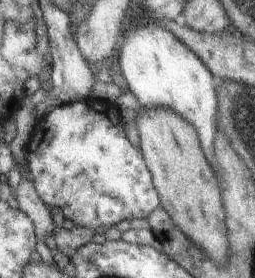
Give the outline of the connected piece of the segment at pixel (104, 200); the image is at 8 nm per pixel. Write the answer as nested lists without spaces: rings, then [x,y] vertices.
[[[90,96],[84,101],[72,102],[61,104],[53,107],[45,116],[41,116],[33,126],[32,137],[29,138],[29,142],[26,146],[26,164],[30,171],[30,178],[34,182],[35,190],[41,198],[41,202],[53,212],[53,208],[61,209],[65,220],[70,220],[77,224],[78,227],[87,227],[95,229],[97,227],[111,227],[115,225],[126,226],[134,218],[148,218],[149,214],[160,206],[159,195],[153,186],[152,176],[147,166],[145,166],[145,160],[138,148],[133,148],[129,139],[125,135],[124,128],[125,119],[122,117],[120,111],[114,103],[107,100],[99,100]]]

